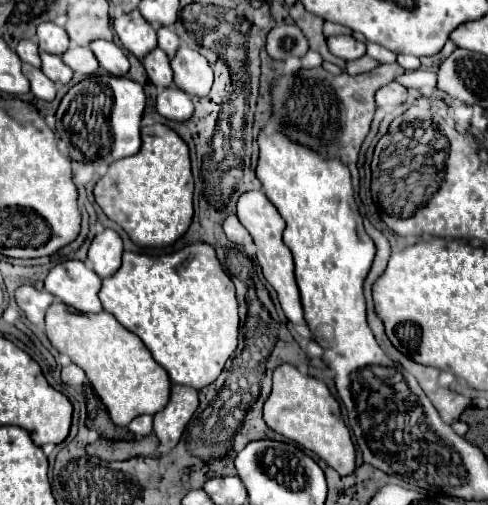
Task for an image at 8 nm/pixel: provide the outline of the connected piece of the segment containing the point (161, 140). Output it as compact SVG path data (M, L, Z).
M155 123L141 129L141 149L139 153L119 159L109 165L105 177L101 177L93 189L97 205L103 213L127 231L131 241L141 247L163 247L177 241L189 227L193 217L193 177L187 143L167 125Z

